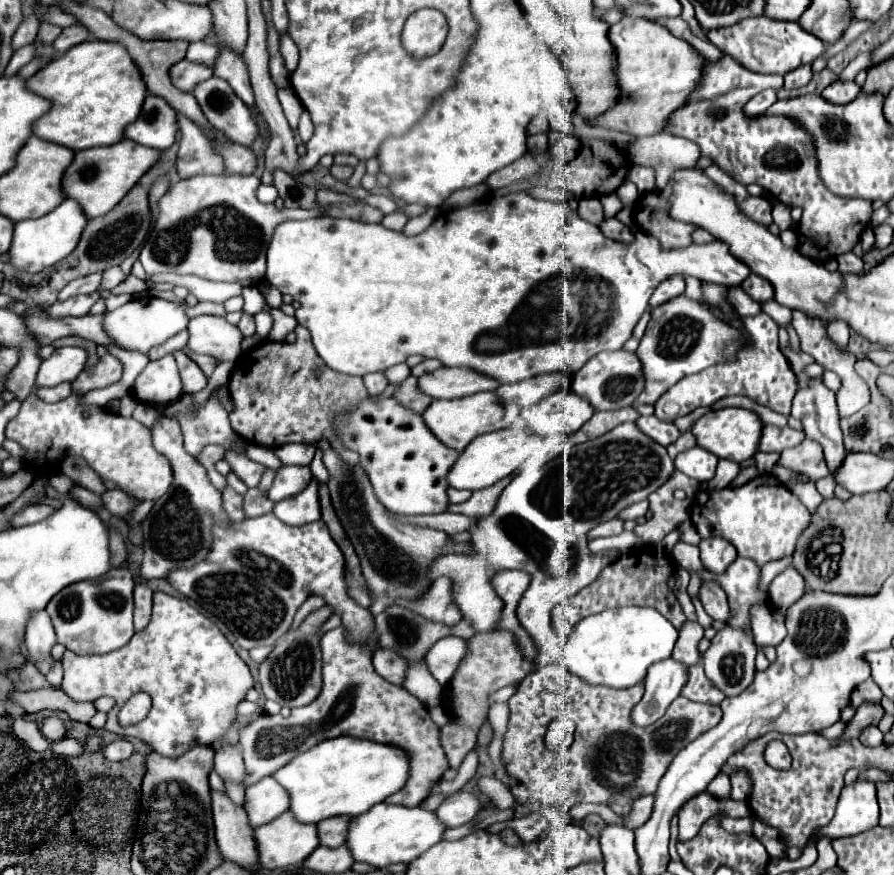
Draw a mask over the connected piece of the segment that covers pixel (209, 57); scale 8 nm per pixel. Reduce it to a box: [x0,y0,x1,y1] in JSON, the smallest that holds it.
[186,42,220,68]

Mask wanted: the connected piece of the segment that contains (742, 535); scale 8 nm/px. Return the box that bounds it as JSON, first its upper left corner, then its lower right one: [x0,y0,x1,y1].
[690,476,810,566]

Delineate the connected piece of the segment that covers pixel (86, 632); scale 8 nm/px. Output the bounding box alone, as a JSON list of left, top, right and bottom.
[46,568,134,656]

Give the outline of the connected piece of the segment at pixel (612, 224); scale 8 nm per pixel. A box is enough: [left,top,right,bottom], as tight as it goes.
[600,218,634,242]

